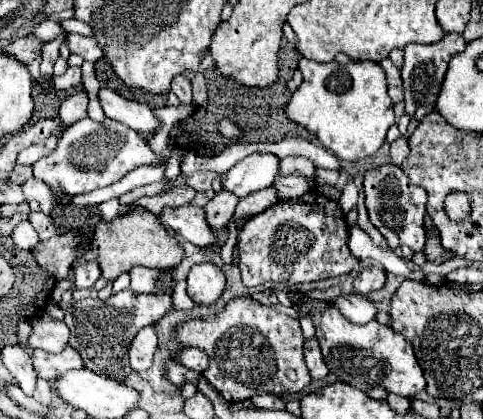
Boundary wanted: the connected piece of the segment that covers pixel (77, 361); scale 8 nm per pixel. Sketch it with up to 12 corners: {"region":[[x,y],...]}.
{"region":[[71,346],[61,354],[33,350],[37,378],[55,382],[83,360]]}

